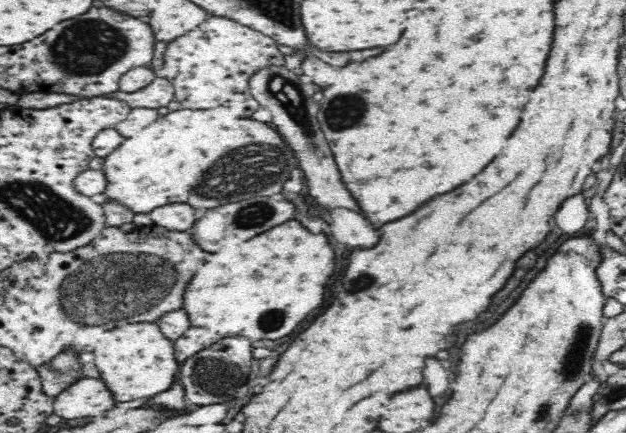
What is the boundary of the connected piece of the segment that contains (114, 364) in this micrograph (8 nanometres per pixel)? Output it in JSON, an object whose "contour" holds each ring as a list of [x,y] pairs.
{"contour":[[[156,322],[120,323],[107,327],[90,359],[113,393],[115,402],[141,400],[165,392],[173,386],[173,378],[179,373],[173,341],[161,334]]]}

